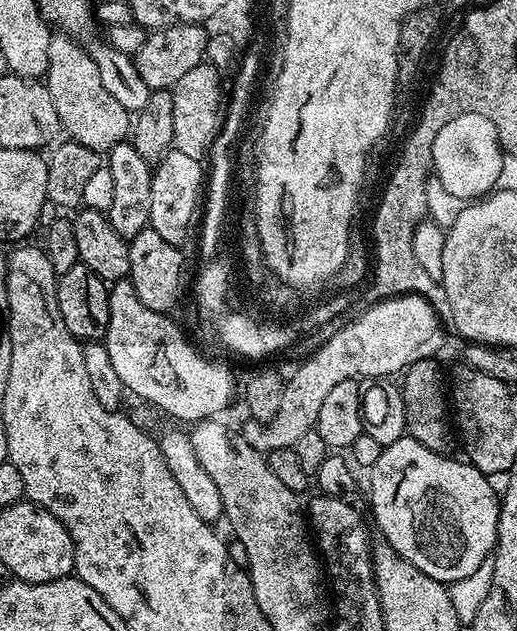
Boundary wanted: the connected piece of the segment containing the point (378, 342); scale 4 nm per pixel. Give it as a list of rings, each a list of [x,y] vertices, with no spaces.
[[[397,294],[388,299],[378,300],[376,304],[370,304],[364,312],[333,333],[329,341],[317,347],[312,352],[313,356],[292,377],[288,376],[283,381],[278,412],[274,414],[271,421],[264,423],[251,418],[245,419],[244,428],[242,427],[244,440],[250,442],[250,446],[261,450],[295,448],[298,438],[302,438],[302,434],[315,429],[318,409],[322,407],[326,393],[334,386],[338,386],[338,382],[359,381],[360,376],[392,378],[395,372],[396,375],[403,373],[404,369],[409,368],[414,362],[431,359],[438,355],[436,353],[443,348],[446,342],[446,336],[438,316],[437,309],[427,299],[413,294]]]

